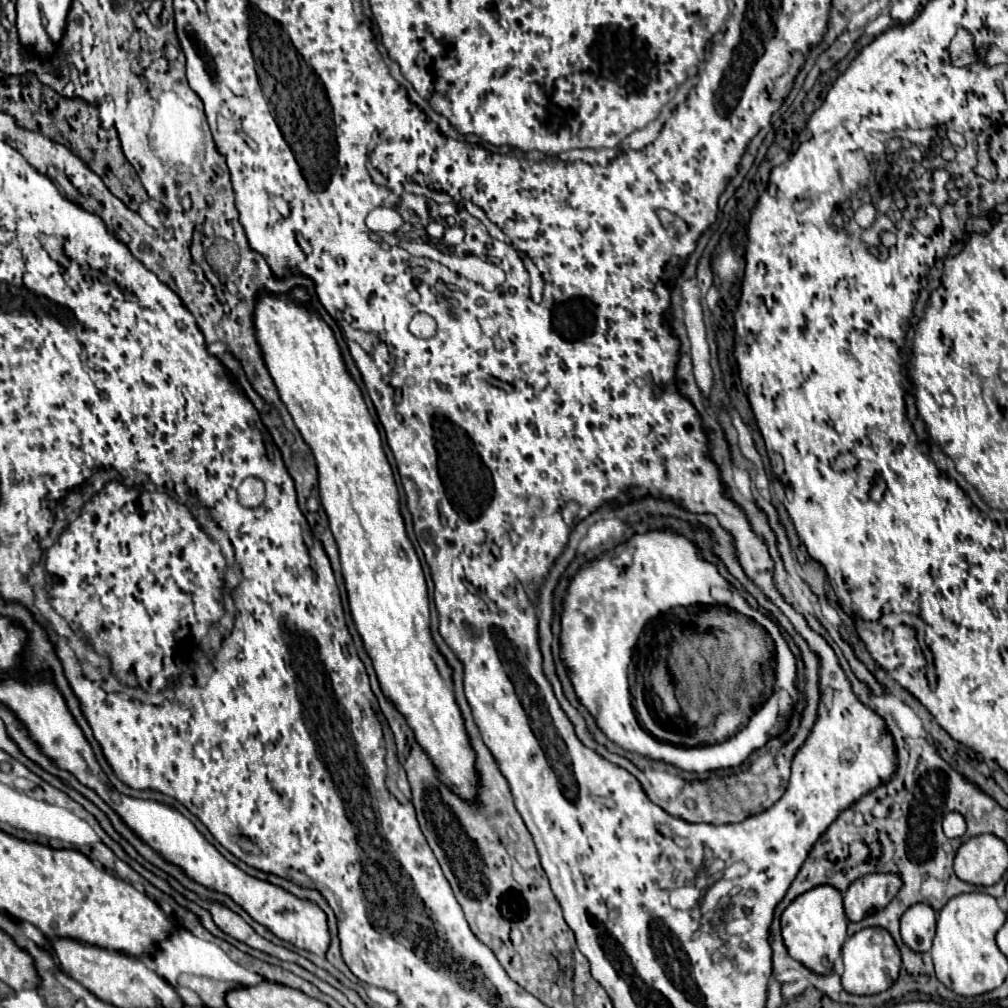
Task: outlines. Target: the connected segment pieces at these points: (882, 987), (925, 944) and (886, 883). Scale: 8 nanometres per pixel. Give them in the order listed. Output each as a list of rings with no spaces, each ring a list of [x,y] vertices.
[[[866,927],[852,935],[842,947],[842,959],[844,959],[842,987],[852,995],[882,993],[898,979],[900,973],[900,951],[890,933],[880,927]]]
[[[918,903],[912,905],[900,919],[902,941],[918,953],[930,951],[934,931],[936,931],[936,913],[930,905]]]
[[[874,873],[854,881],[844,893],[846,917],[852,923],[856,923],[856,921],[862,921],[866,915],[882,911],[898,893],[900,887],[902,887],[900,877],[892,873],[888,875]]]

